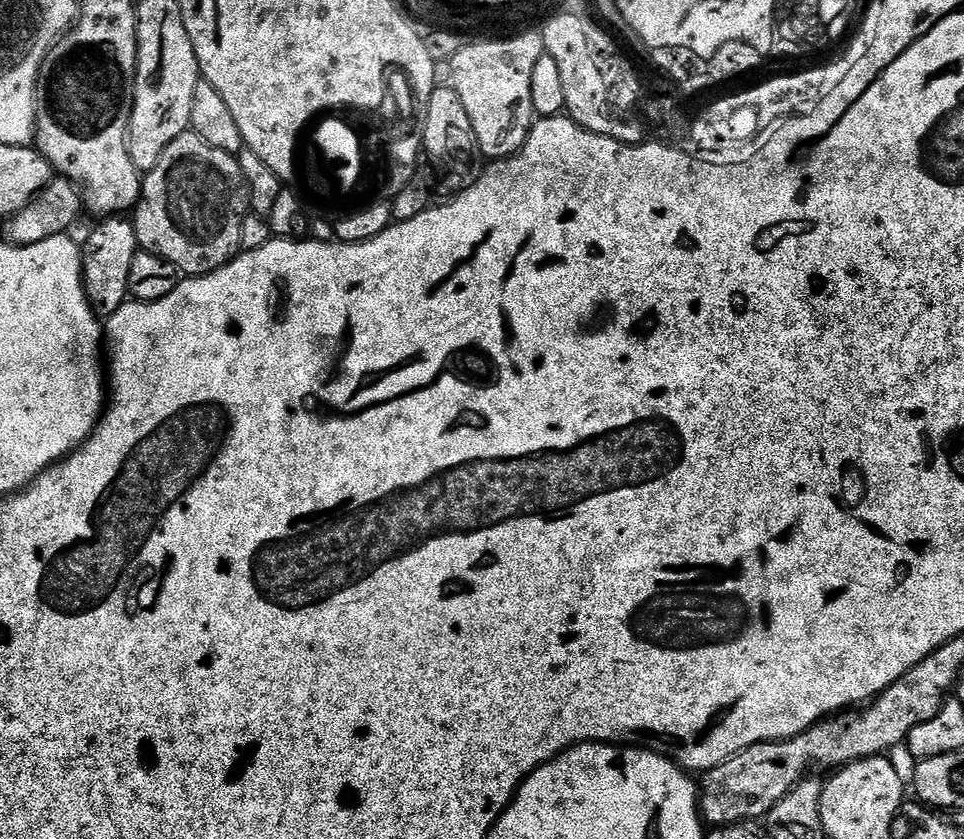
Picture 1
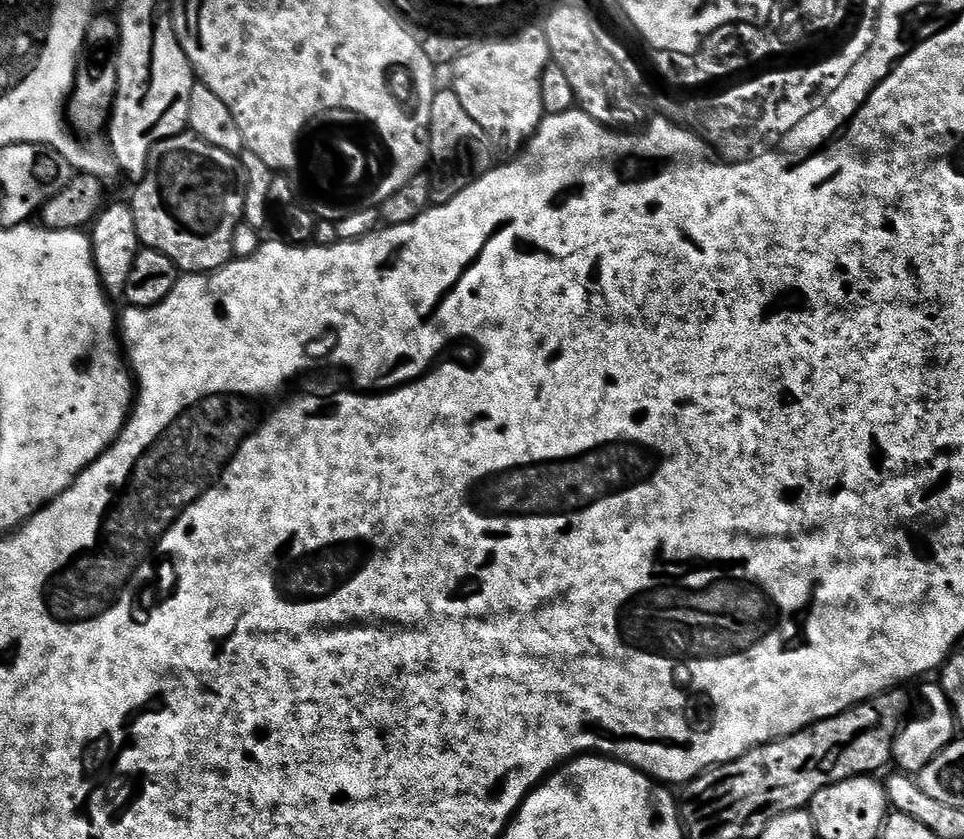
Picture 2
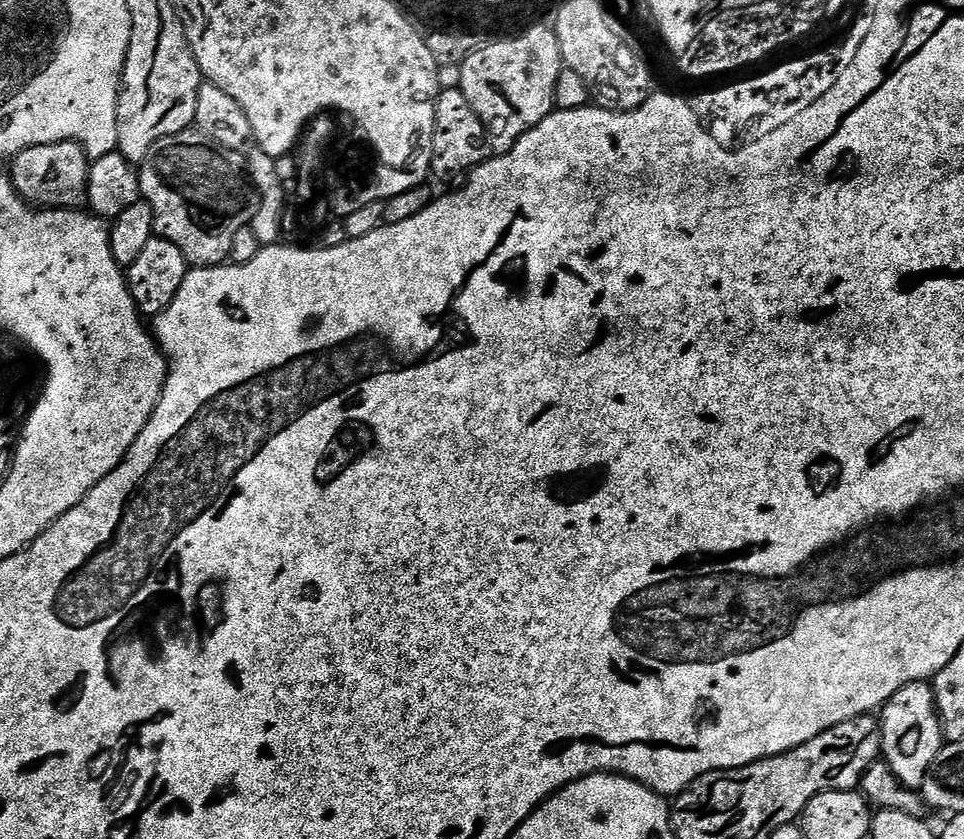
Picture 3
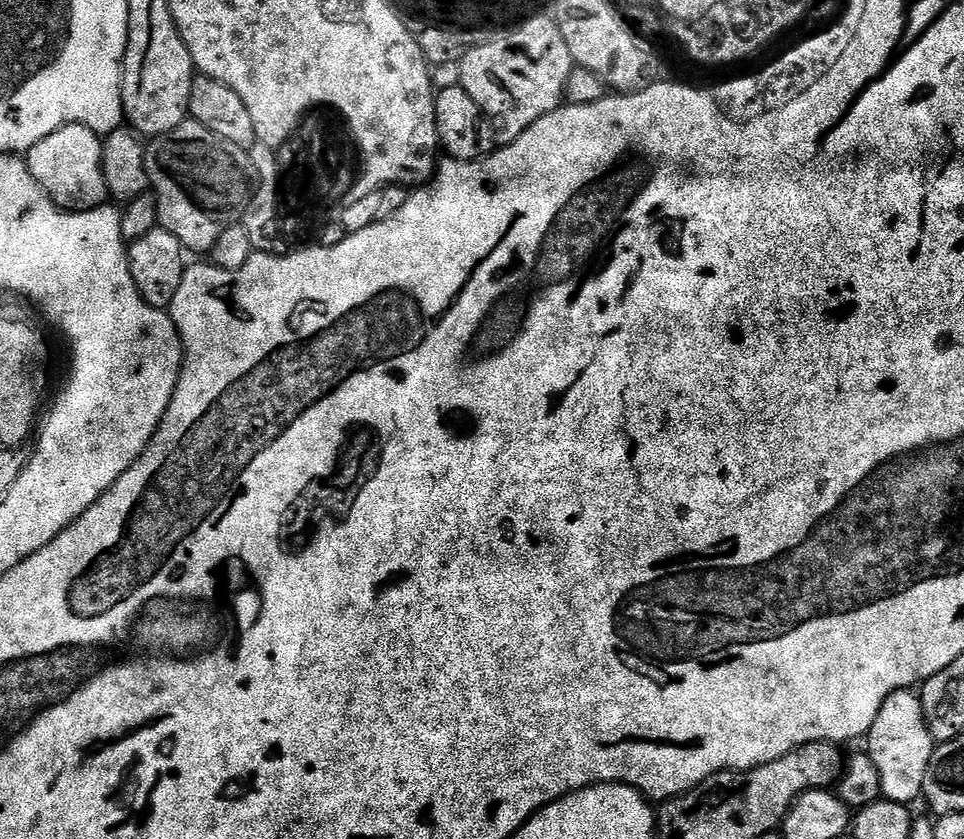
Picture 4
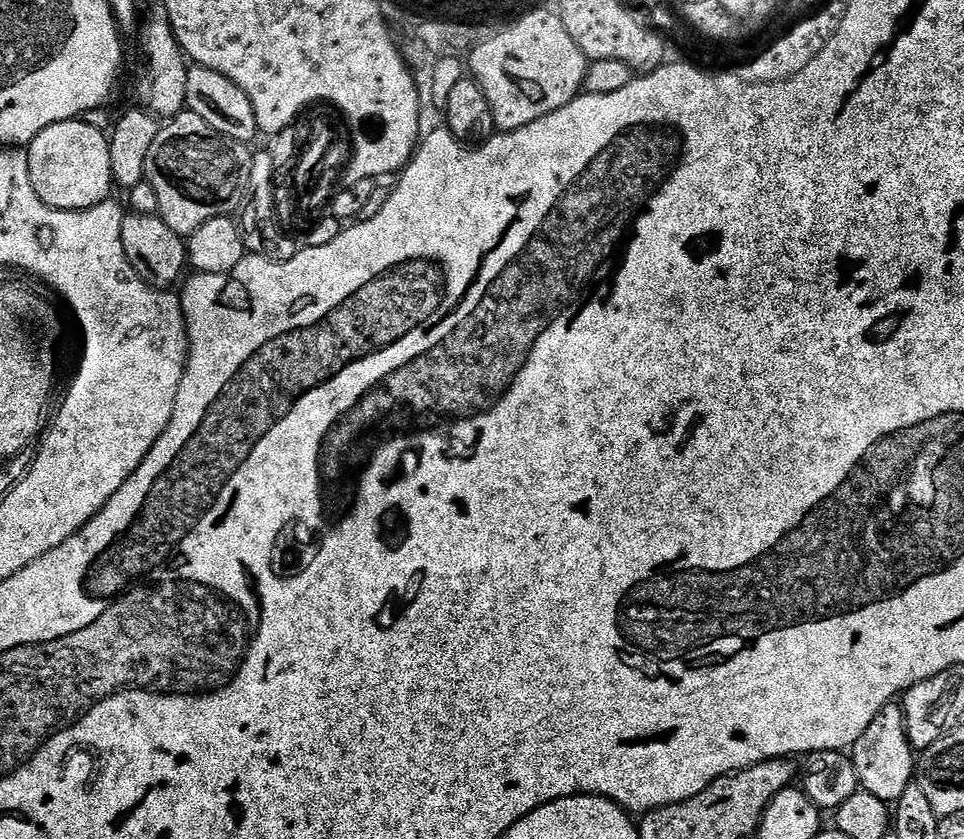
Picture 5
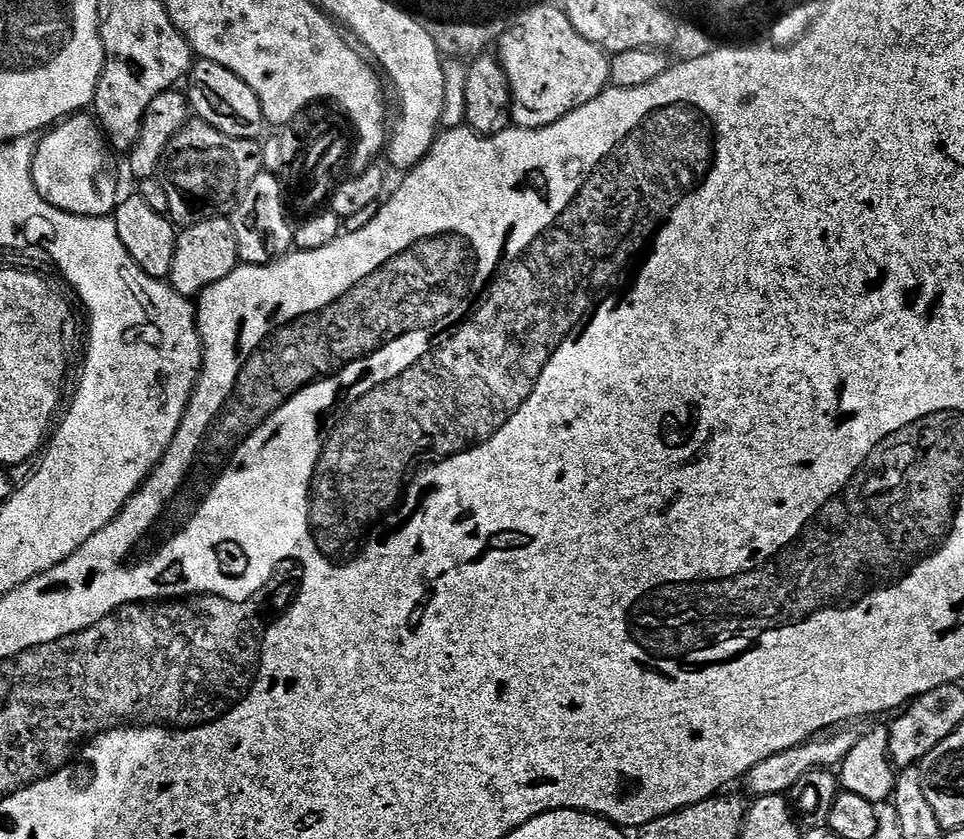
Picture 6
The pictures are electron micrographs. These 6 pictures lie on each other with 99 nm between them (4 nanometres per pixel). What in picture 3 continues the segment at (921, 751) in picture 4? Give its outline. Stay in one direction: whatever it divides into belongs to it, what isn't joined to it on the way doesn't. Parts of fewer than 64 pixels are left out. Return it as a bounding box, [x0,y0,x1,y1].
[878,680,946,789]

